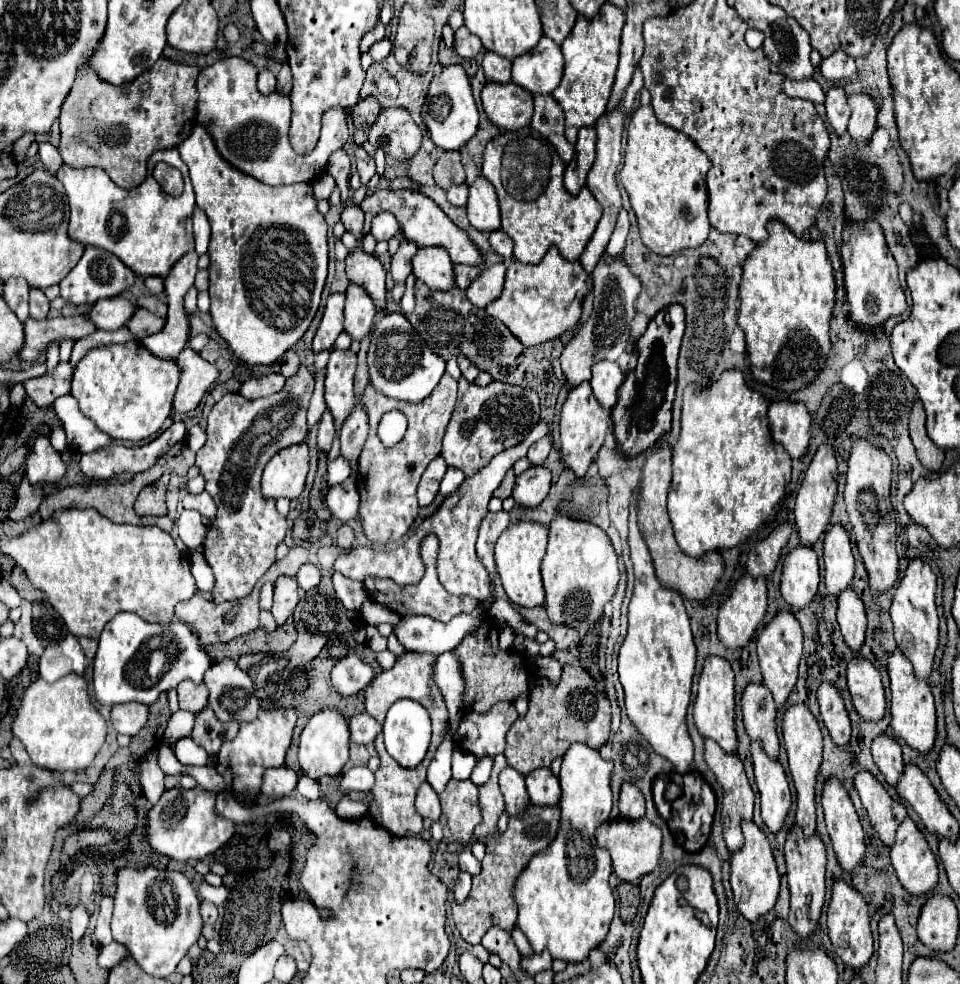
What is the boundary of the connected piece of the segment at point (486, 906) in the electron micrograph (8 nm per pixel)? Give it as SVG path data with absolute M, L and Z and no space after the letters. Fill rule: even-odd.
M530 804L522 814L510 816L508 828L500 834L486 838L486 856L482 860L480 874L472 876L472 890L470 896L458 904L452 900L452 918L460 932L460 936L468 944L480 944L482 936L492 928L498 926L506 932L516 928L516 904L512 898L512 886L518 878L518 872L528 864L534 852L540 852L554 840L558 832L558 806L534 806Z

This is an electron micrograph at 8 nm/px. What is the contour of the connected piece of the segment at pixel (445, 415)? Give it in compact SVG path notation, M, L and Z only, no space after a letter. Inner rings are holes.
M444 374L434 388L434 392L422 402L414 404L388 398L382 392L378 392L372 386L372 382L368 382L362 394L362 406L368 412L370 434L358 456L358 490L360 490L360 512L358 514L360 514L362 530L372 544L382 546L388 542L396 542L412 528L418 516L418 510L420 510L416 488L418 488L420 476L424 474L426 466L442 450L442 436L446 432L448 420L456 404L456 390L458 390L458 382L450 374ZM390 410L402 410L406 414L408 430L398 444L394 444L392 448L384 448L384 444L380 442L376 434L376 428L378 428L380 418Z

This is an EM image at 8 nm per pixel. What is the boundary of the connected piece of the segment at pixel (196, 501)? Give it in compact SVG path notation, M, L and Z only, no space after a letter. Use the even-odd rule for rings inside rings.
M206 490L202 494L186 494L182 498L182 504L184 504L184 508L196 510L206 518L214 518L214 512L216 512L214 500L210 500L210 494Z

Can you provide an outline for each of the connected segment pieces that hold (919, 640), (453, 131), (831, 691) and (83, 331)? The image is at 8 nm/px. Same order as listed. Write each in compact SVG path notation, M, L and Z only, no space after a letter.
M914 558L906 566L906 572L896 586L892 606L890 606L890 618L894 626L896 644L904 652L904 656L912 662L916 676L922 680L930 678L934 652L938 648L938 614L936 614L934 594L936 594L934 572L930 570L926 562L922 562L920 558Z
M458 64L446 66L438 74L438 78L434 76L434 80L430 82L430 88L428 88L426 104L422 108L422 118L424 118L424 124L430 132L432 142L444 150L460 150L476 134L478 108L472 98L470 80L468 80L462 66L458 66Z
M824 680L818 686L816 698L818 698L818 704L820 704L822 720L828 728L834 744L846 746L848 740L850 740L850 718L848 718L848 712L844 708L844 700L840 698L836 686Z
M76 314L76 316L60 316L60 318L44 318L44 320L34 320L28 318L24 322L24 344L18 352L20 360L36 362L48 348L50 342L58 340L60 344L66 338L82 338L88 336L96 330L94 322L88 320L86 314Z

